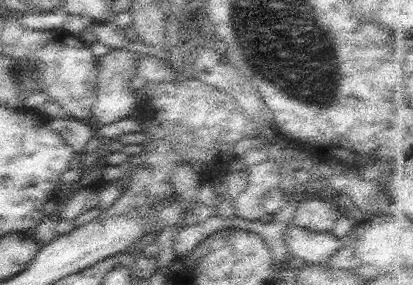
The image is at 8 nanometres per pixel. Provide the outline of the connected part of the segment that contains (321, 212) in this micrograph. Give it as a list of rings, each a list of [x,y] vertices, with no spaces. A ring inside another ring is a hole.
[[[297,195],[295,197],[296,209],[292,223],[309,230],[319,232],[328,231],[336,225],[340,211],[336,205],[322,201],[322,199],[308,199]]]

